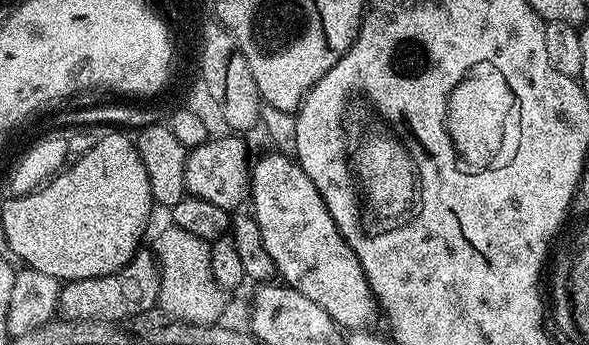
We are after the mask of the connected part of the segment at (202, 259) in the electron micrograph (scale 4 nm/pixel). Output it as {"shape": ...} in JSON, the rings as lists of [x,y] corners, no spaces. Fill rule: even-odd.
{"shape":[[[171,224],[158,234],[153,253],[159,263],[158,309],[175,321],[216,325],[222,319],[227,294],[213,280],[210,243]]]}

